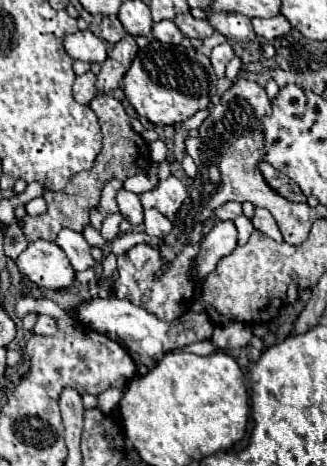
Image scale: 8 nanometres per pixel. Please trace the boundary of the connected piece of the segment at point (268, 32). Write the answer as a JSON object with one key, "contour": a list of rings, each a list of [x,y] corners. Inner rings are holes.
{"contour":[[[273,16],[273,18],[253,18],[253,28],[259,38],[265,40],[275,40],[291,30],[291,24],[287,22],[285,16]]]}

